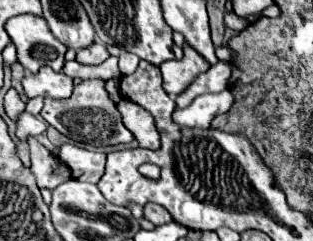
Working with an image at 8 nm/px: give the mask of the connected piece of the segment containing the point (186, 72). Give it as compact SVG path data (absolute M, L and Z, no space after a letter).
M185 45L183 59L165 61L159 69L163 73L163 89L175 99L191 85L191 79L195 79L199 73L205 73L209 65L199 53L195 53L195 49Z

